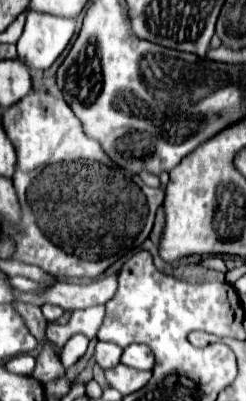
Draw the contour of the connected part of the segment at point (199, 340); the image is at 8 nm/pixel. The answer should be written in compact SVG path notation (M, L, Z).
M194 331L194 333L190 333L190 343L194 345L194 347L206 347L208 343L216 343L216 337L214 335L208 335L208 333L202 333L202 331Z

